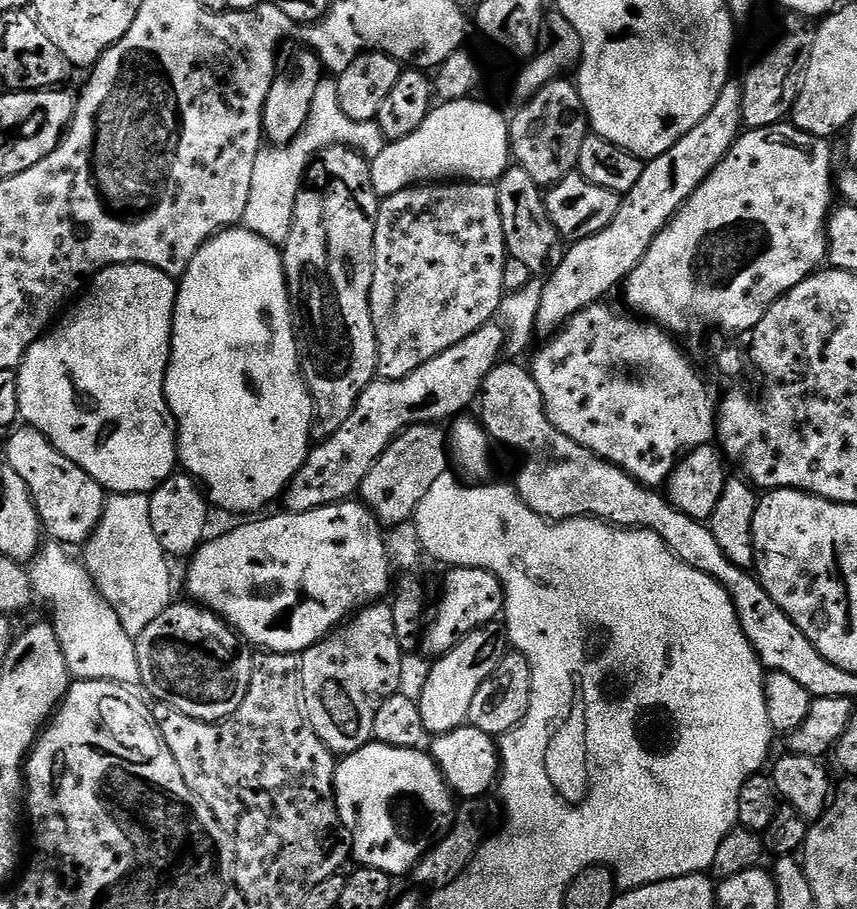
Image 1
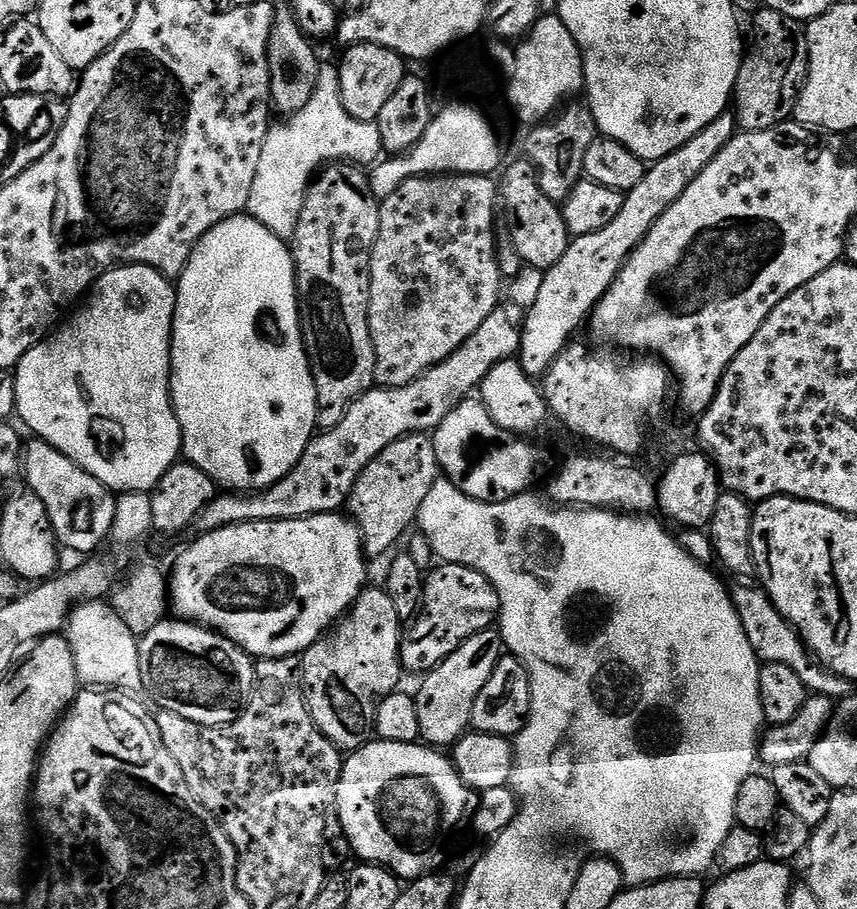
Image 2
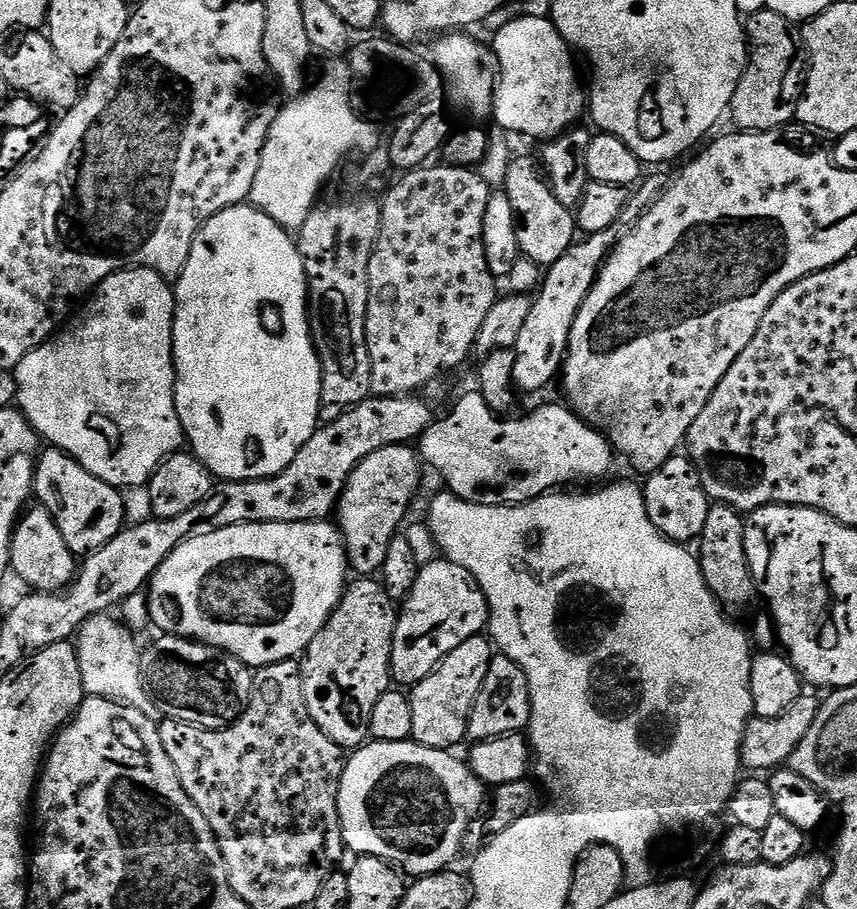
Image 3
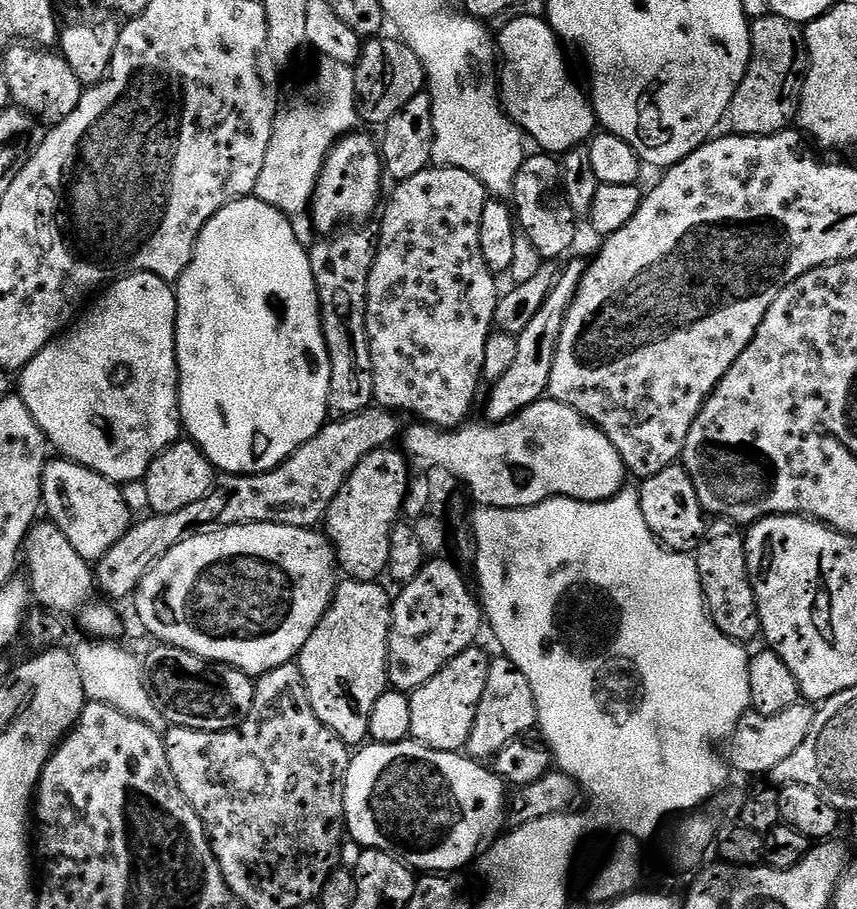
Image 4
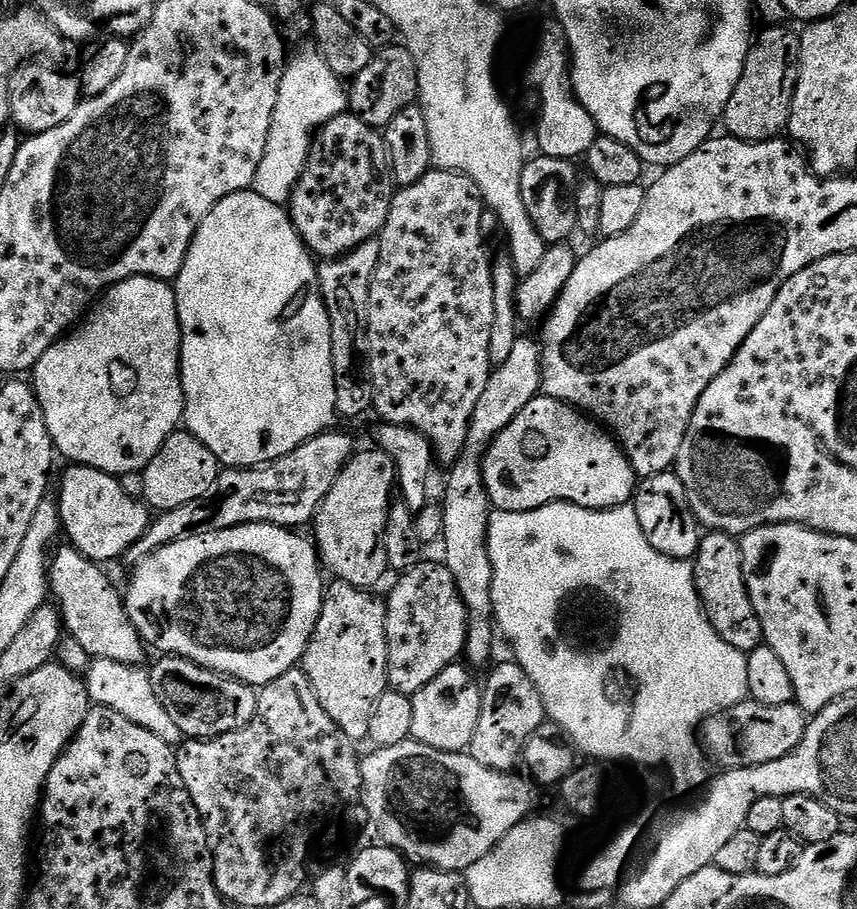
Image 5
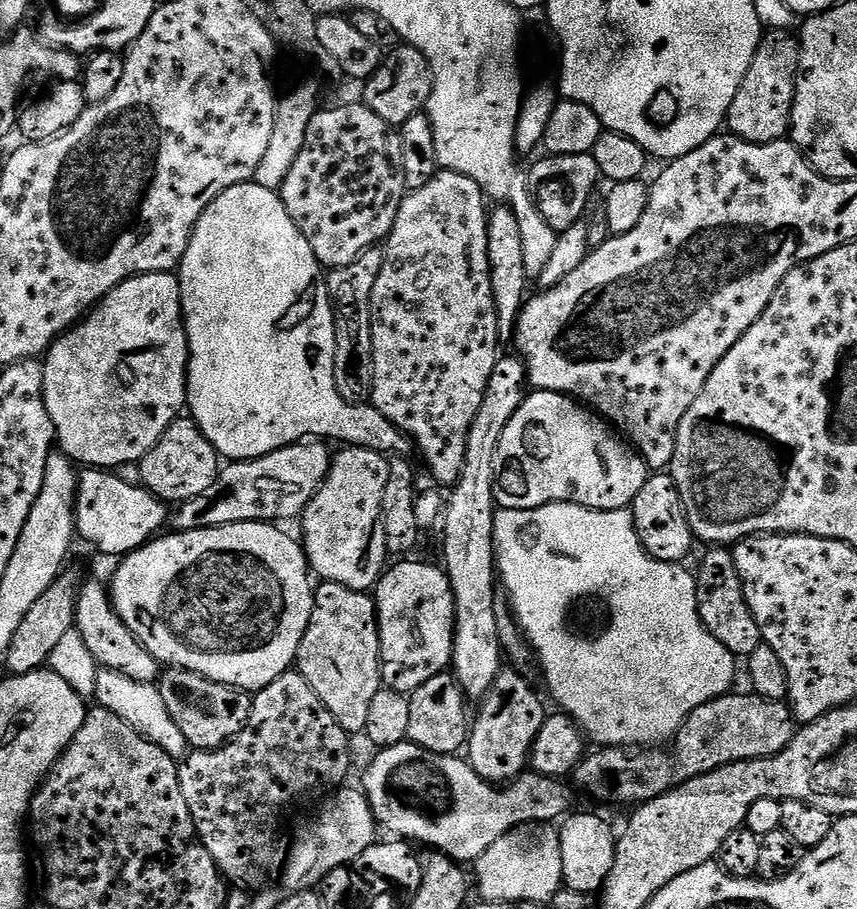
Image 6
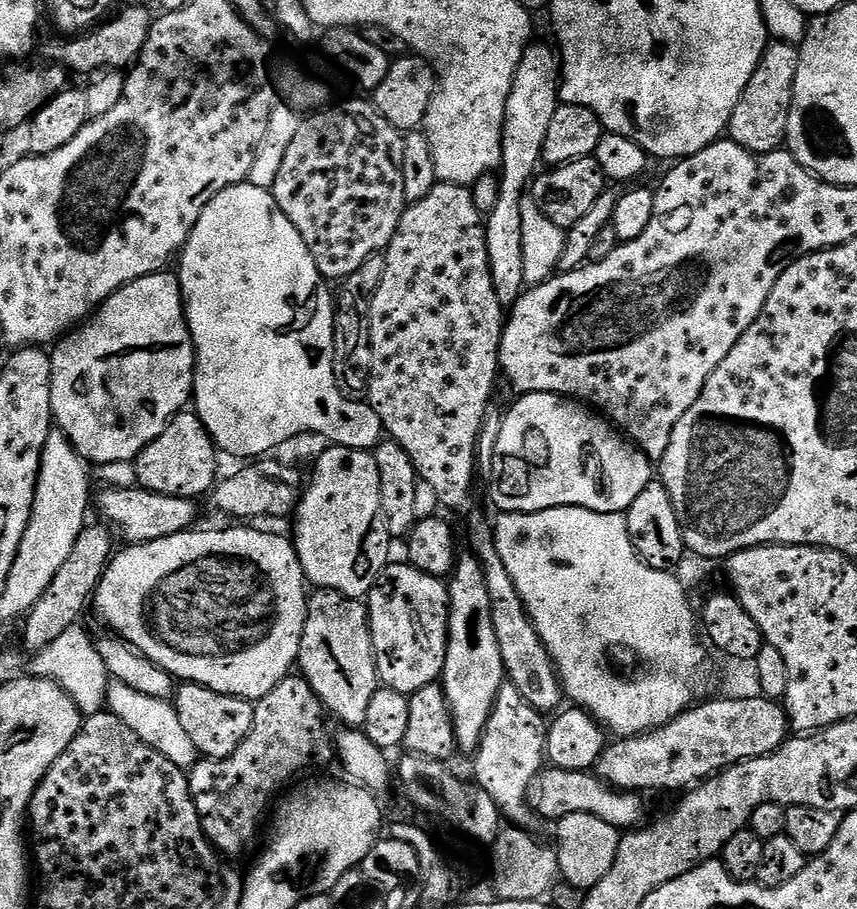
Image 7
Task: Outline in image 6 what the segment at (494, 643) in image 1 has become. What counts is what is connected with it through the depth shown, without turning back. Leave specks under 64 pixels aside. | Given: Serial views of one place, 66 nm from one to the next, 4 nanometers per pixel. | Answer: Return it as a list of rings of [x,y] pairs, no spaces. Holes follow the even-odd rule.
[[[451,671],[439,672],[434,678],[430,678],[430,682],[422,682],[422,686],[418,686],[418,690],[410,693],[408,701],[410,702],[410,730],[407,743],[416,744],[422,750],[430,750],[434,754],[443,756],[455,756],[467,745],[470,731],[470,712],[468,716],[470,700],[464,695],[462,686],[456,681],[456,677]]]

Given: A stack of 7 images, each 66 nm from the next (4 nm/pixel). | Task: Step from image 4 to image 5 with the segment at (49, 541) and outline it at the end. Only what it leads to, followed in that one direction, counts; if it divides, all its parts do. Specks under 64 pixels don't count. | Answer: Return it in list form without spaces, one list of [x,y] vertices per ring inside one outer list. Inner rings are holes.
[[[71,546],[57,547],[48,566],[48,587],[50,596],[60,609],[61,619],[67,635],[76,639],[76,644],[92,660],[109,660],[123,664],[143,665],[146,645],[144,639],[138,634],[134,622],[130,622],[130,614],[124,605],[121,589],[112,585],[110,577],[104,573],[105,569],[94,560],[88,560],[84,555]]]

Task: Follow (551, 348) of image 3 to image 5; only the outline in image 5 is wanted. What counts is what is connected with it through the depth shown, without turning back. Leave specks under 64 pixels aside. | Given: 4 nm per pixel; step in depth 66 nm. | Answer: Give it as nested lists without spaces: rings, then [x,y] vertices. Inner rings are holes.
[[[524,334],[514,342],[514,350],[506,358],[506,362],[493,367],[490,382],[486,382],[486,391],[482,393],[478,406],[474,406],[474,418],[470,418],[464,453],[456,459],[455,464],[451,465],[449,472],[452,473],[444,484],[444,513],[440,516],[440,524],[444,527],[442,563],[450,570],[454,578],[454,586],[458,586],[458,594],[468,611],[468,629],[463,659],[476,670],[479,670],[491,658],[492,643],[498,640],[497,633],[494,631],[494,598],[492,597],[494,578],[488,549],[488,530],[494,509],[484,481],[484,456],[488,452],[488,447],[498,438],[498,434],[502,434],[502,430],[506,430],[506,426],[510,426],[510,422],[514,422],[514,418],[518,418],[518,414],[522,414],[522,410],[526,410],[526,406],[530,406],[530,402],[541,395],[543,357],[541,341],[531,340],[528,334]]]

